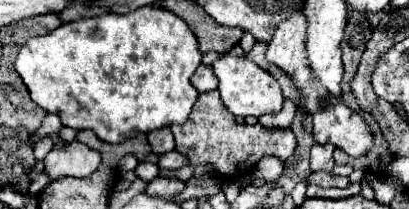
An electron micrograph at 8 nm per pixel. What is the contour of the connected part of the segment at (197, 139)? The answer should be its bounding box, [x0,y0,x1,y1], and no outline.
[170,91,298,177]

